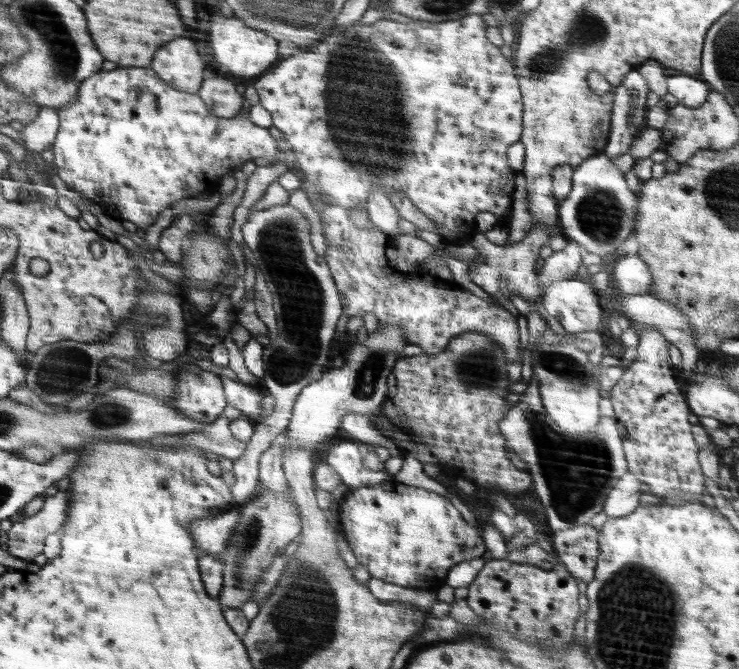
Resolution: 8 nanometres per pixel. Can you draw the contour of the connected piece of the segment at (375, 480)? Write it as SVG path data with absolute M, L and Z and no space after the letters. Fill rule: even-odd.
M340 442L332 446L329 454L322 456L334 467L348 487L376 486L389 481L394 476L387 471L372 470L364 465L364 457L358 449L358 442Z

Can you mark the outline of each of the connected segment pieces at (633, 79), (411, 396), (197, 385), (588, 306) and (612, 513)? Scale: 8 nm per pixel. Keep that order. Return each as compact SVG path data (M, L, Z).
M634 70L614 88L613 94L616 95L616 101L613 103L612 132L604 152L610 158L627 153L634 136L646 127L649 109L646 98L650 94L650 87L646 79Z
M470 332L461 336L462 338L454 338L454 346L450 344L444 353L434 356L420 353L398 358L392 371L398 382L398 391L384 403L384 413L373 424L385 438L400 444L405 456L410 454L423 465L438 464L440 470L450 470L453 476L456 474L460 478L468 478L470 482L482 482L474 484L478 488L484 486L500 492L522 494L522 490L533 485L532 477L527 469L518 469L514 465L514 454L510 454L512 450L499 427L506 416L506 352L484 334Z
M192 362L183 367L182 372L179 372L179 388L175 391L175 394L177 394L177 398L170 402L172 407L195 421L208 424L218 420L227 402L221 378L213 372L202 370Z
M580 279L550 282L541 295L544 310L554 316L568 333L602 329L602 302L598 294Z
M627 470L608 493L603 512L609 518L618 518L631 514L640 505L640 486L642 483Z

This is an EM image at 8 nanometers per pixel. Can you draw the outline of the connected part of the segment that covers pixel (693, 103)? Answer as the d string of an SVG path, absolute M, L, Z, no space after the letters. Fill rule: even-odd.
M671 73L666 77L667 92L677 98L677 102L689 107L698 107L706 102L711 88L700 76Z

